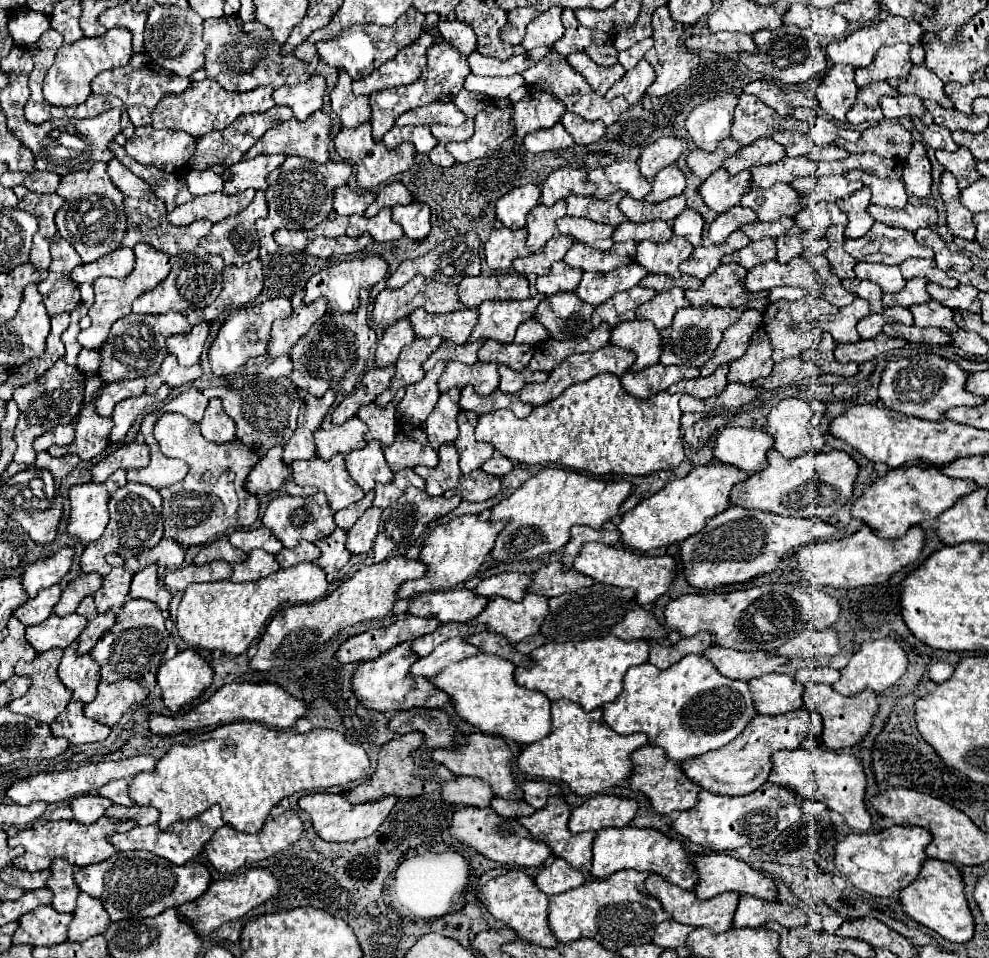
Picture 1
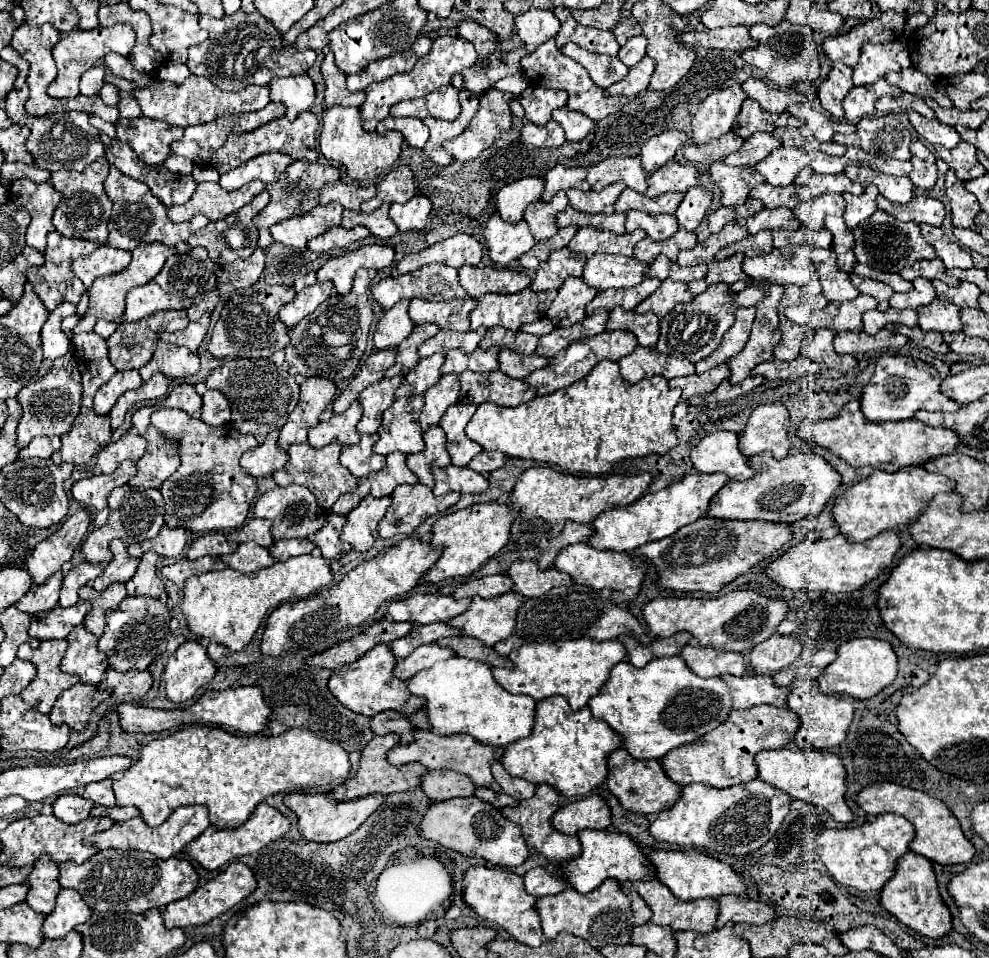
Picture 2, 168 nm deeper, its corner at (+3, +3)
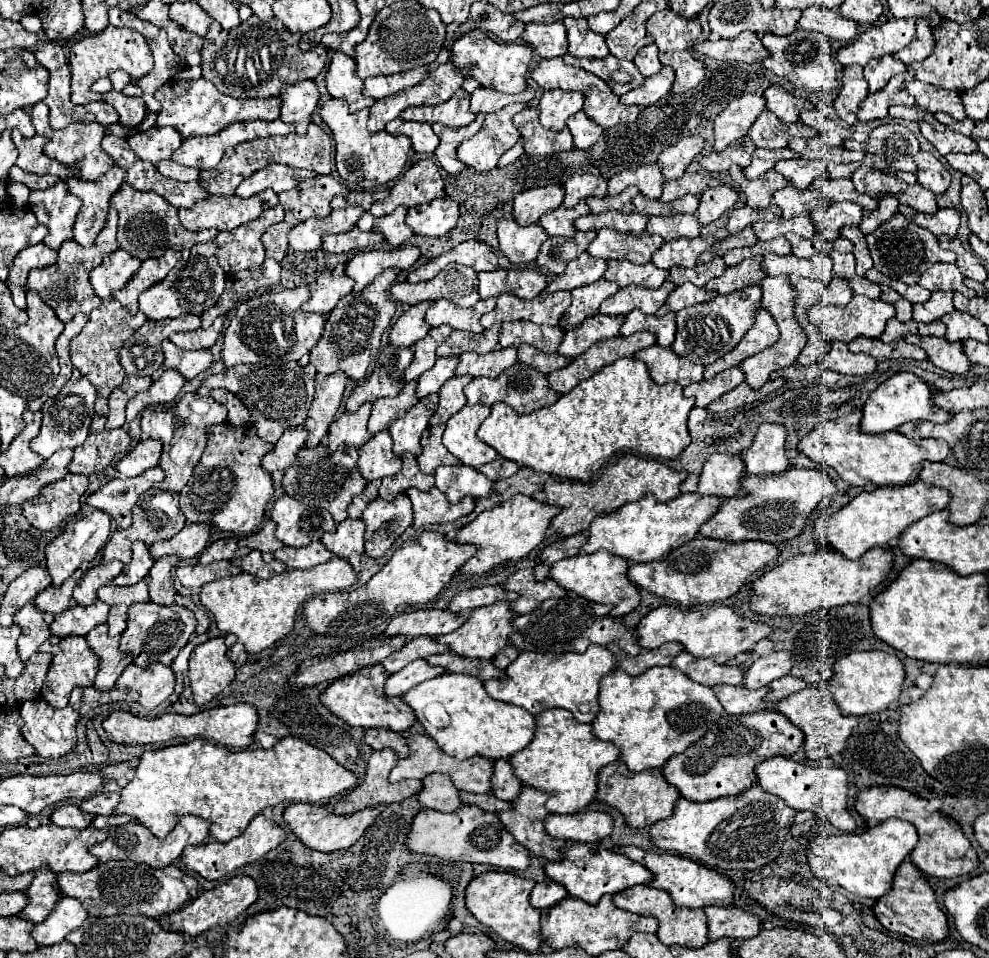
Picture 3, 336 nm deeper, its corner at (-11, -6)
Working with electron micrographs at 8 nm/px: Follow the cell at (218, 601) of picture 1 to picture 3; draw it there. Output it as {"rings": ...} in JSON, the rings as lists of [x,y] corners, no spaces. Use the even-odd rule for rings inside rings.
{"rings":[[[332,557],[330,561],[312,569],[286,569],[266,581],[240,573],[234,577],[206,583],[200,591],[202,605],[214,613],[216,625],[222,633],[232,633],[246,647],[248,653],[260,653],[278,639],[286,637],[296,623],[296,611],[312,597],[326,591],[350,591],[358,583],[358,573],[348,559]]]}

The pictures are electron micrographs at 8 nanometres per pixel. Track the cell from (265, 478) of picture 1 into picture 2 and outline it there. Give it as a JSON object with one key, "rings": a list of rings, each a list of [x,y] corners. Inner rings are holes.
{"rings":[[[278,432],[268,434],[264,444],[256,446],[254,450],[248,450],[240,458],[242,468],[254,478],[264,478],[264,476],[270,476],[276,470],[284,468],[288,462],[288,454],[286,454],[286,450],[278,448],[276,442],[278,442]]]}

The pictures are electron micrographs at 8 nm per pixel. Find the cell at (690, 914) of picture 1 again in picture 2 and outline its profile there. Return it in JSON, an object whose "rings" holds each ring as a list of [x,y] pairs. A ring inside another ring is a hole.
{"rings":[[[660,880],[622,882],[622,890],[626,886],[632,886],[644,898],[644,902],[650,906],[654,924],[672,926],[674,930],[694,930],[694,932],[702,932],[702,934],[708,934],[716,928],[716,916],[720,914],[720,908],[718,908],[716,900],[712,900],[712,898],[700,898],[700,900],[692,900],[692,902],[676,900],[676,896],[672,896],[672,892],[668,892],[668,886],[660,884]]]}

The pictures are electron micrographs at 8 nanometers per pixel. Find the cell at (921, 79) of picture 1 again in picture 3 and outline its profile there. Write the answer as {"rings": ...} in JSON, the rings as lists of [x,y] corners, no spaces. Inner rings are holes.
{"rings":[[[922,81],[906,83],[906,91],[916,99],[918,107],[922,107],[930,113],[944,111],[944,113],[952,115],[954,119],[966,119],[966,111],[964,111],[960,93],[956,93],[956,91],[940,89],[930,83],[922,83]]]}

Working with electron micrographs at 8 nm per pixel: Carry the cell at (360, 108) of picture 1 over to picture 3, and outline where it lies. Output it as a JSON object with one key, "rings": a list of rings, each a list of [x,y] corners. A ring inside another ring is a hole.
{"rings":[[[334,53],[326,73],[326,87],[332,97],[346,99],[350,113],[356,113],[364,107],[372,107],[374,99],[362,95],[362,79],[356,75],[356,61],[344,53]]]}

